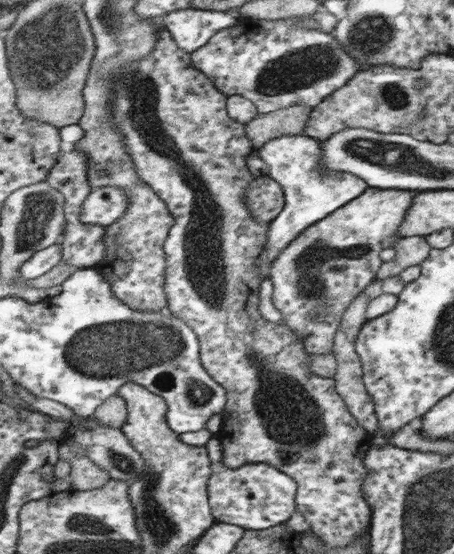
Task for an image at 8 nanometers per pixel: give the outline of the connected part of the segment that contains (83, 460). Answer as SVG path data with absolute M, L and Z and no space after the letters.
M69 445L61 446L63 460L71 460L73 470L71 471L71 482L77 491L91 491L96 488L105 487L113 479L112 474L97 464L91 457L82 457L74 453Z

